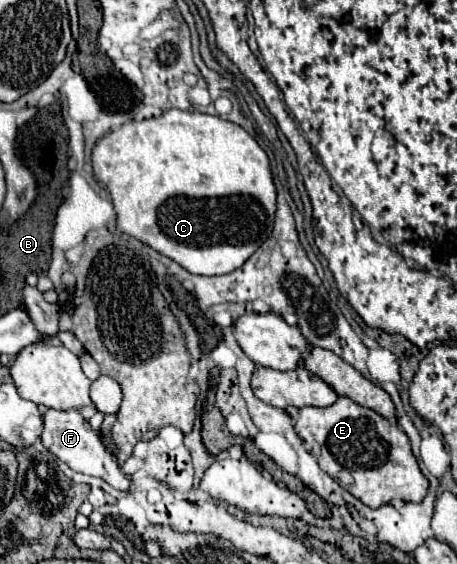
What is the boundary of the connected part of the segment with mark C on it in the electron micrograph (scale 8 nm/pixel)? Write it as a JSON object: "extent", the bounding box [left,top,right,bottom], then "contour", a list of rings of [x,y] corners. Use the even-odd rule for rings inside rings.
{"extent":[91,109,277,275],"contour":[[[171,109],[153,119],[129,121],[97,141],[91,163],[95,179],[109,189],[117,211],[117,229],[173,259],[193,275],[227,275],[235,271],[273,229],[277,193],[269,159],[245,129],[221,117]]]}

